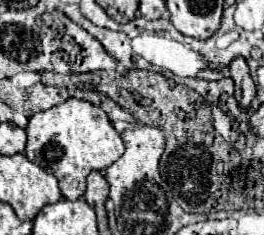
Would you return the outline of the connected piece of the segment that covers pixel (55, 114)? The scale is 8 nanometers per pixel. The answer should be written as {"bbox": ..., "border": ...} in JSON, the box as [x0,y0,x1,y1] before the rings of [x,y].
{"bbox":[26,99,124,199],"border":[[[68,99],[52,109],[32,115],[26,125],[26,135],[26,157],[58,179],[60,191],[66,199],[82,197],[86,175],[90,171],[106,169],[124,153],[120,133],[112,127],[106,113],[84,99]]]}

